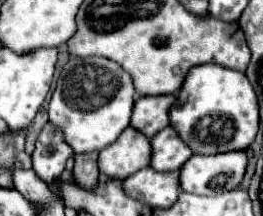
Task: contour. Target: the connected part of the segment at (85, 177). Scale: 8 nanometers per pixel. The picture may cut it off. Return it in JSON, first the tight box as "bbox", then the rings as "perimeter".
{"bbox":[74,153,98,189],"perimeter":[[[82,153],[74,155],[74,181],[84,189],[94,189],[98,183],[98,165],[96,165],[98,153]]]}

